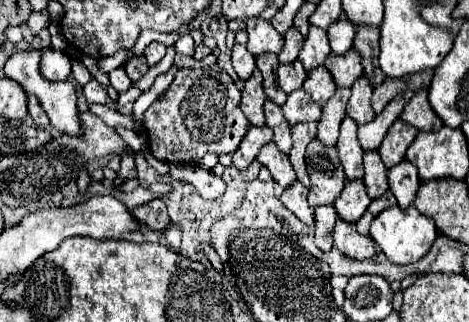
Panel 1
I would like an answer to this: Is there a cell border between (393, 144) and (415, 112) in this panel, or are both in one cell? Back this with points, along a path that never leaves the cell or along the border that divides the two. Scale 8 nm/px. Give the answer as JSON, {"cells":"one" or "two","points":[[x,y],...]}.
{"cells":"two","points":[[400,118],[402,118],[406,123],[409,123],[411,126],[416,127],[416,129],[419,129],[419,131]]}

